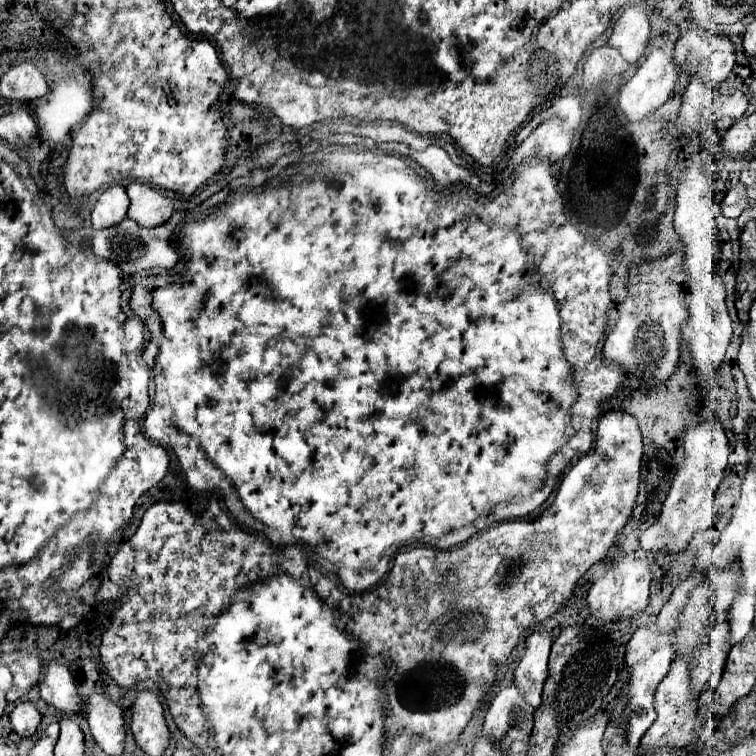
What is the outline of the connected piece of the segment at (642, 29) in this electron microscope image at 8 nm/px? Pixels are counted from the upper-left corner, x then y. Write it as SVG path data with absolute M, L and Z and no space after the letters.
M626 6L620 12L620 18L616 20L612 28L612 36L608 44L616 48L626 62L634 64L646 50L648 34L650 34L650 22L648 14L642 6Z

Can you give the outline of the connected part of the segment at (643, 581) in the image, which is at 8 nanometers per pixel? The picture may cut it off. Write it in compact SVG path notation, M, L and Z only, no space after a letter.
M630 554L616 558L612 562L612 568L602 578L598 578L588 590L586 600L588 600L590 612L602 620L620 620L642 612L648 606L650 580L652 580L650 568L648 564L642 564L640 558L632 558Z

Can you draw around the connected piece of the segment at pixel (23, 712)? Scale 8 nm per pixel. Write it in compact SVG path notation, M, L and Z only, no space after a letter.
M18 702L10 714L10 724L12 724L14 732L20 734L22 738L32 736L40 724L40 712L38 712L36 704L34 702Z

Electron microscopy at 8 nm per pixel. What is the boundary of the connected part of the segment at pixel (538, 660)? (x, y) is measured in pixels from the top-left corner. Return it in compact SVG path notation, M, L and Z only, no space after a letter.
M546 630L532 632L526 638L526 652L514 672L516 684L520 684L520 692L524 692L524 700L538 708L542 702L542 686L548 676L548 656L550 656L552 638Z

